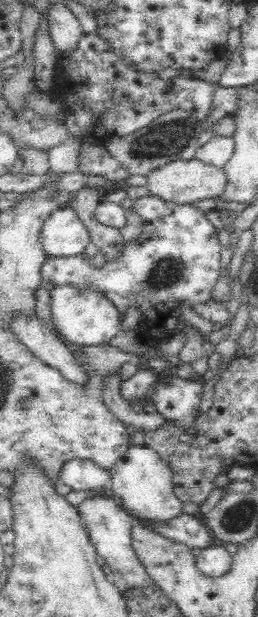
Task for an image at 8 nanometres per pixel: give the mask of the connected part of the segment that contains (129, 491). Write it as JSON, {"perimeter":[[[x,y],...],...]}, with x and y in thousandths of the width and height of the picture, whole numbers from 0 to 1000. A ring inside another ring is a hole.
{"perimeter":[[[516,721],[446,754],[419,760],[430,768],[422,791],[512,840],[531,840],[581,857],[659,846],[709,831],[709,815],[674,797],[667,763],[616,736],[570,724]]]}

